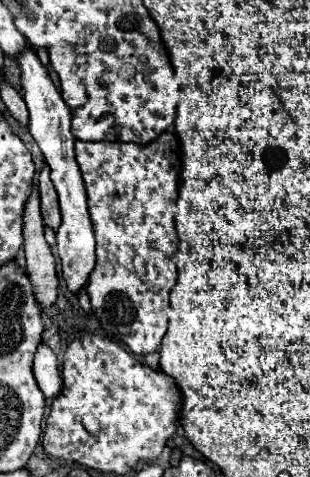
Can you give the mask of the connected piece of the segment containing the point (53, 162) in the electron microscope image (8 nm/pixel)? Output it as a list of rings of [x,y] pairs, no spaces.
[[[27,46],[27,52],[19,56],[19,68],[21,68],[21,86],[23,86],[23,100],[29,108],[29,132],[39,144],[45,162],[51,168],[51,180],[59,194],[59,206],[61,206],[61,226],[57,230],[57,252],[61,258],[61,270],[63,278],[71,292],[77,292],[85,286],[93,266],[95,266],[95,238],[93,228],[87,212],[87,196],[85,196],[85,184],[79,172],[79,164],[75,160],[75,136],[71,136],[71,116],[69,108],[63,102],[59,90],[51,82],[47,70],[41,66],[41,62],[35,56],[33,46]]]

